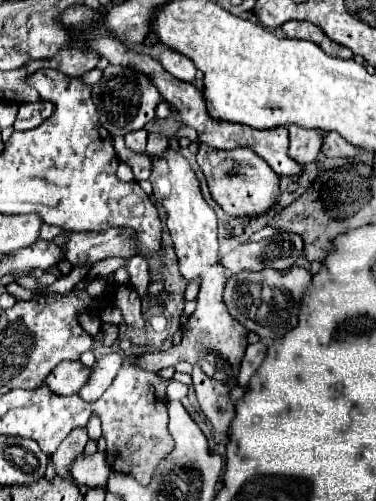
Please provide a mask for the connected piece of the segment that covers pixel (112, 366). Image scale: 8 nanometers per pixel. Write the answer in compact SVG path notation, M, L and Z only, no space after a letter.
M110 352L104 358L100 358L96 362L94 376L90 376L90 384L86 384L86 388L82 388L82 392L78 392L78 396L82 396L88 402L98 400L106 392L106 388L114 382L114 378L122 366L122 360L124 360L122 352Z

